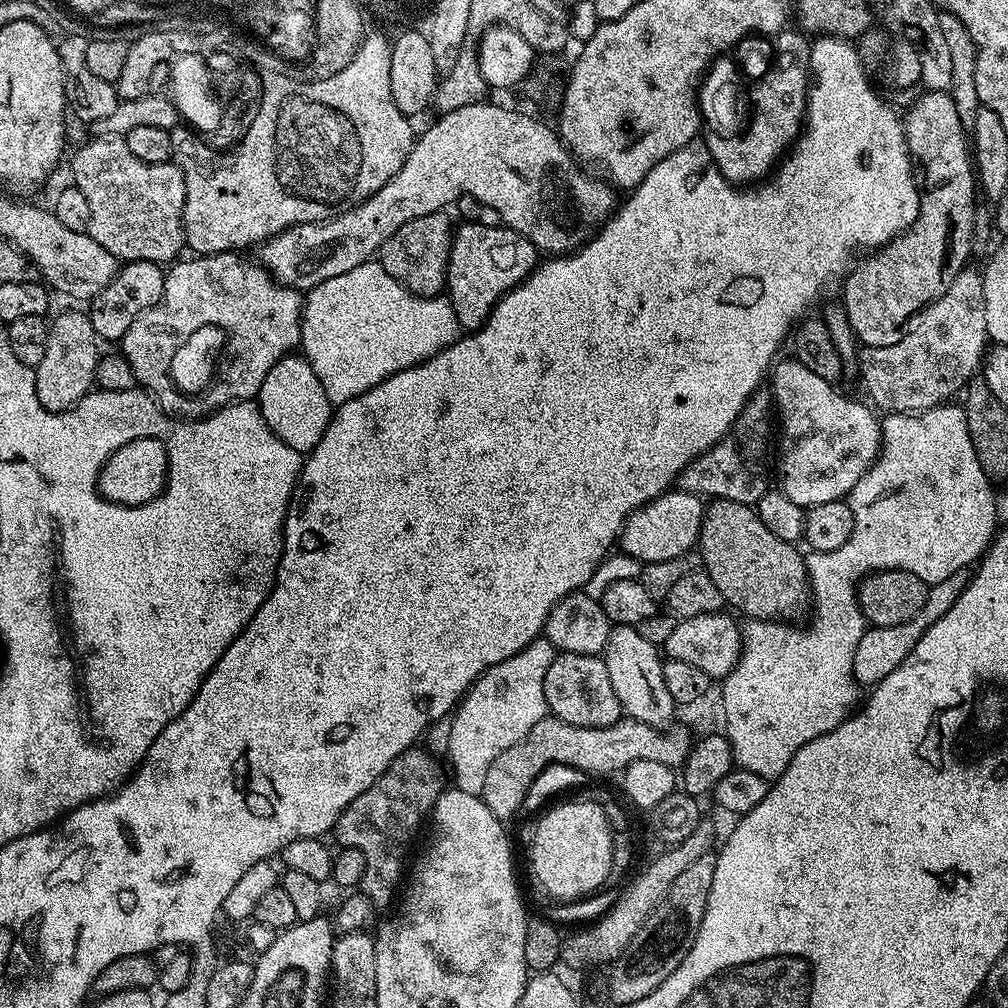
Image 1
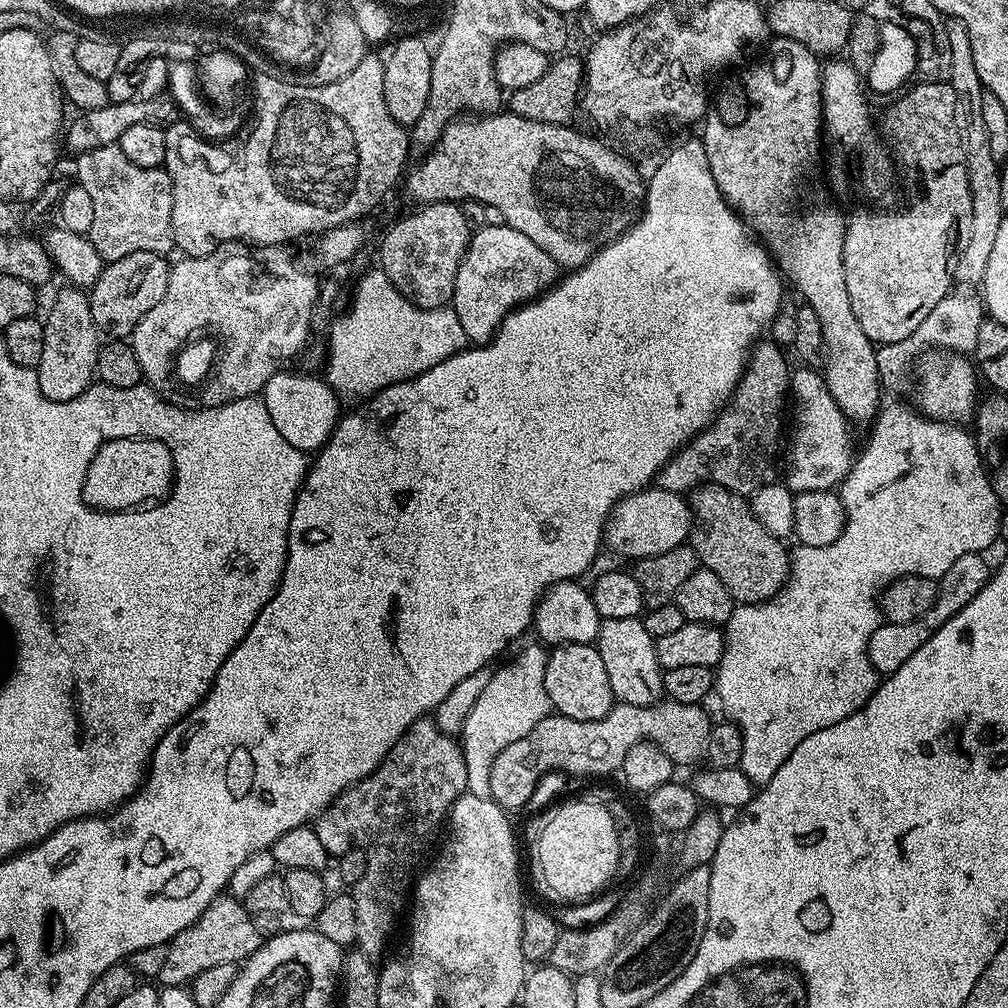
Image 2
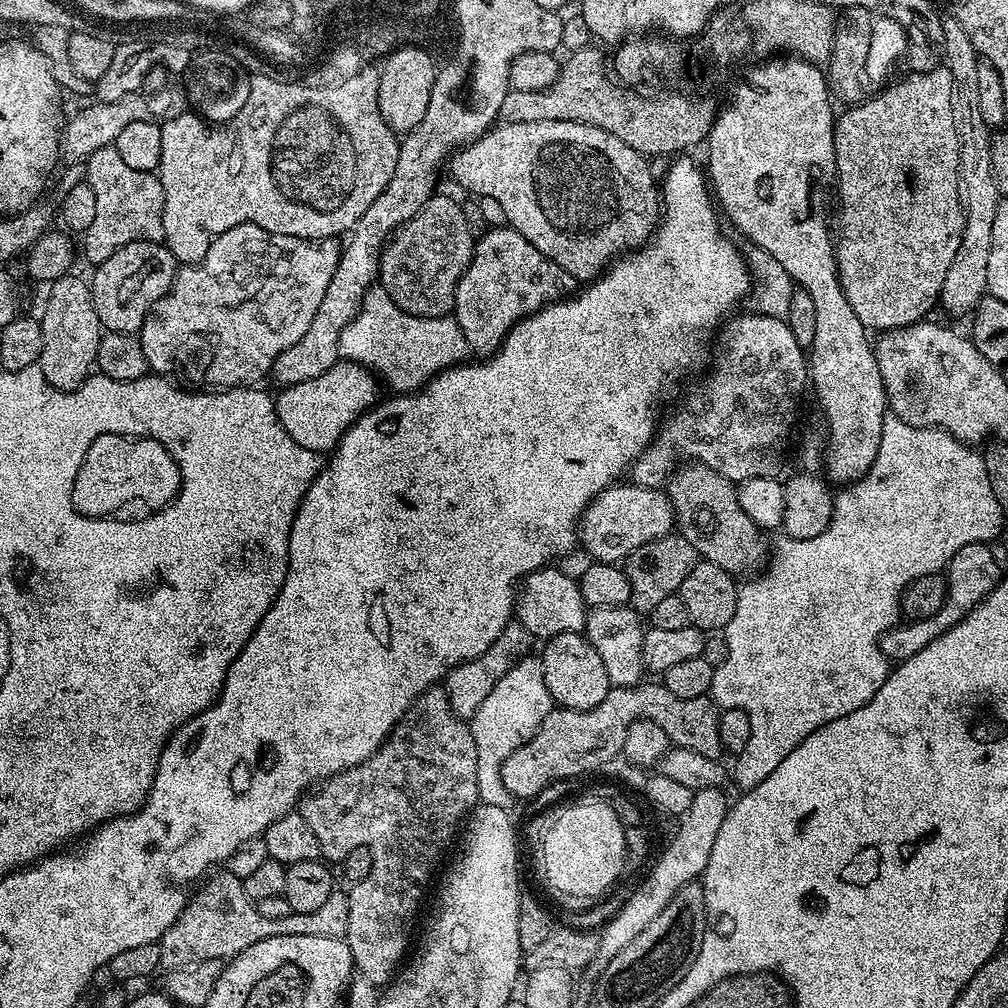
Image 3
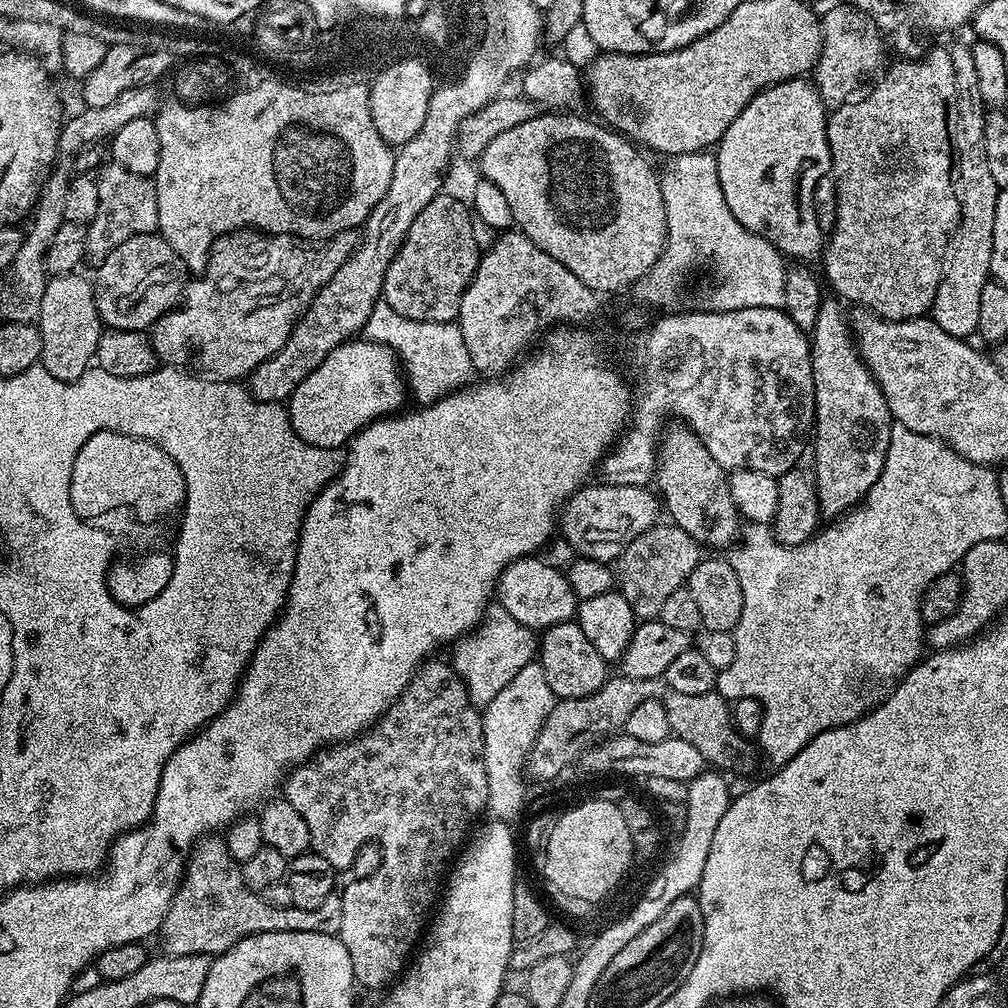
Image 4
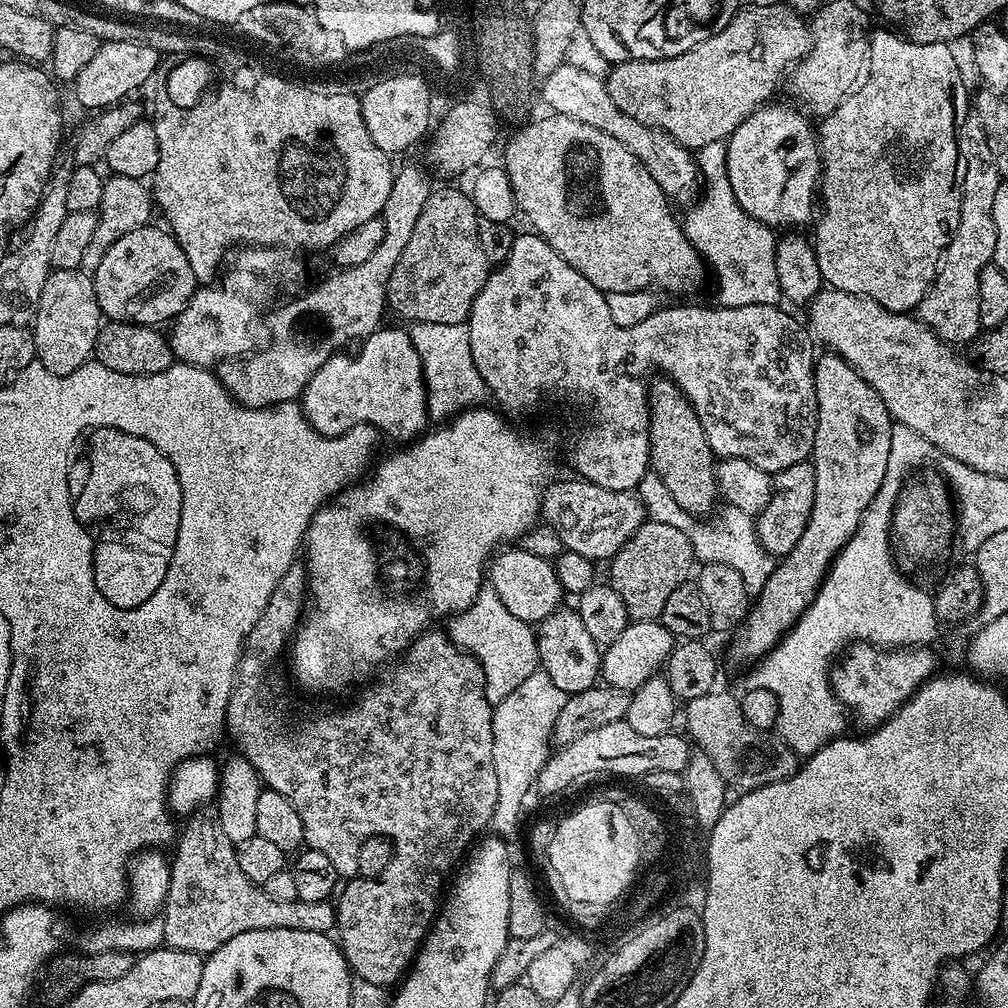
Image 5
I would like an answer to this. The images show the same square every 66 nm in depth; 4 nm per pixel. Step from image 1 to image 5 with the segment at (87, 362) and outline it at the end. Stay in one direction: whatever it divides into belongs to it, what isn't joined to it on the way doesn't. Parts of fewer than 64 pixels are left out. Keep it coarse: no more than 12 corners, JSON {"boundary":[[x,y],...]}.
{"boundary":[[89,273],[48,275],[36,360],[65,376],[93,359],[102,313]]}

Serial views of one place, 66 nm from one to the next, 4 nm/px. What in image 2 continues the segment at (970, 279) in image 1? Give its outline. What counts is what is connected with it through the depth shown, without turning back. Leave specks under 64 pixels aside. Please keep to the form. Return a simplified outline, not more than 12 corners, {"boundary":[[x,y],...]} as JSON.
{"boundary":[[975,291],[948,292],[910,338],[877,347],[896,392],[925,350],[975,353],[986,318]]}

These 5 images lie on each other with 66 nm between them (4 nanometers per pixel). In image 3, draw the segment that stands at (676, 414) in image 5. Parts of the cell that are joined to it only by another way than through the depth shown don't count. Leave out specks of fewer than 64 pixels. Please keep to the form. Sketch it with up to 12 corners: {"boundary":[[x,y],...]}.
{"boundary":[[695,462],[666,485],[679,535],[740,578],[765,563],[765,533],[737,485]]}

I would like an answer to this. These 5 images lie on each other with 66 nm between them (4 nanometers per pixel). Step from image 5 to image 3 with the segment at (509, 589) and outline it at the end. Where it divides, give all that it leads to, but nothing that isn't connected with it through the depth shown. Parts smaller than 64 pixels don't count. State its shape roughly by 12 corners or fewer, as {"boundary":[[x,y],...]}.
{"boundary":[[545,566],[524,577],[514,616],[529,637],[583,633],[579,583]]}

